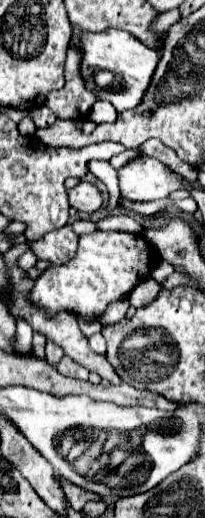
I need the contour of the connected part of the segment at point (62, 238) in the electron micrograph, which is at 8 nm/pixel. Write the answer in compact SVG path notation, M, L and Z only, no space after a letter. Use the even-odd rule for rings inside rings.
M65 225L53 233L47 233L45 237L41 237L41 241L31 243L31 251L39 259L51 261L53 265L63 265L75 257L77 241L79 235L73 233L71 225Z

